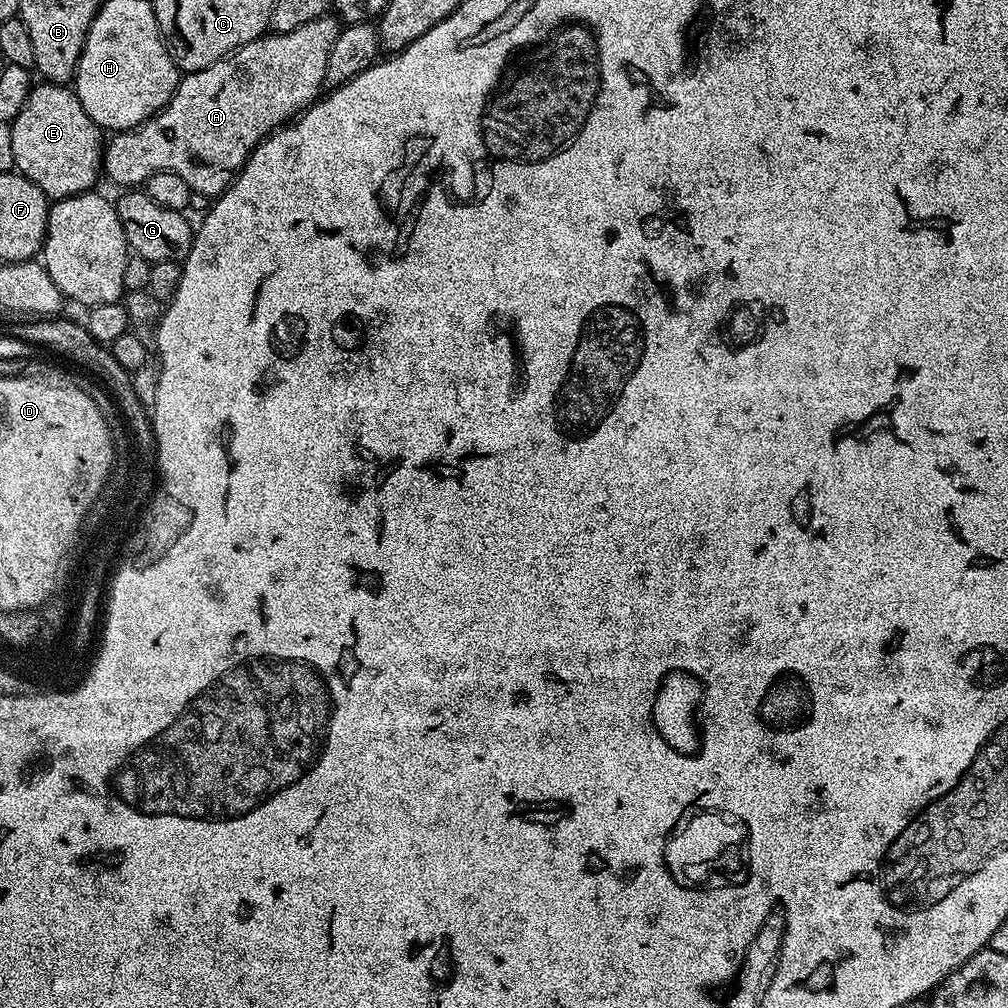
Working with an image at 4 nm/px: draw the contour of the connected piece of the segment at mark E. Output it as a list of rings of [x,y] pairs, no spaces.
[[[40,82],[33,87],[28,100],[22,106],[18,118],[10,122],[12,127],[12,163],[15,171],[30,178],[53,201],[65,200],[67,196],[76,196],[79,192],[91,192],[97,187],[96,179],[102,176],[102,140],[101,129],[82,110],[75,91],[71,87],[51,82]]]

